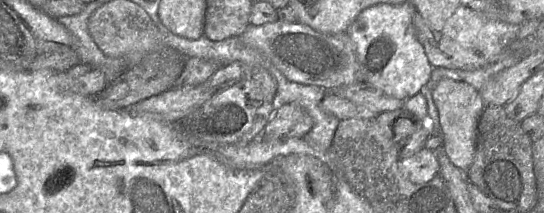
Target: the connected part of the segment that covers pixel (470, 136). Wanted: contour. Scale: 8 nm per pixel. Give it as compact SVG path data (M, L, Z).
M449 78L441 79L432 91L433 101L439 112L439 128L444 138L444 148L451 162L467 171L476 149L477 128L485 108L480 93L470 84Z

